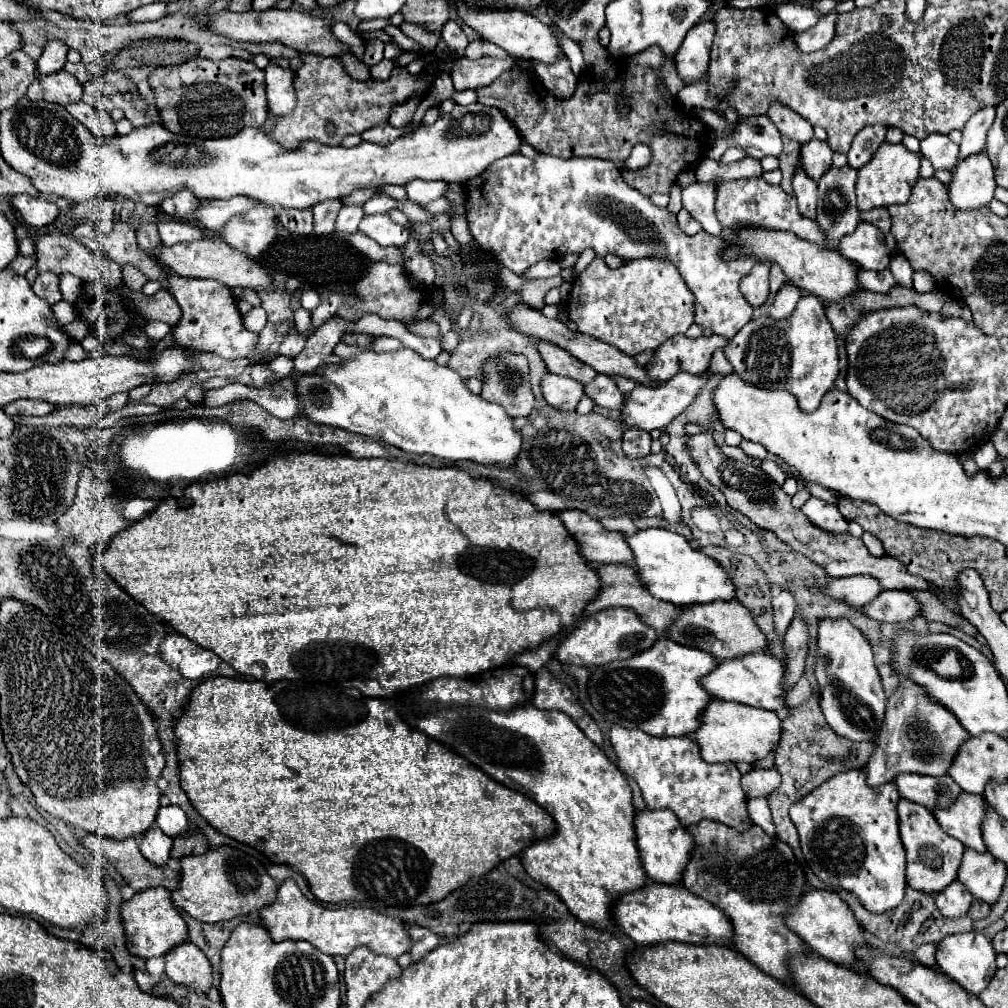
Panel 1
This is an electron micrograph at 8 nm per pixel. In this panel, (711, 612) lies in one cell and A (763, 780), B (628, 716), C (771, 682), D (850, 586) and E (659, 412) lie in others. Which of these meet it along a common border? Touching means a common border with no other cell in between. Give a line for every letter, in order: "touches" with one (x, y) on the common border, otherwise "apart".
A: apart
B: touches (692, 647)
C: touches (742, 655)
D: apart
E: apart

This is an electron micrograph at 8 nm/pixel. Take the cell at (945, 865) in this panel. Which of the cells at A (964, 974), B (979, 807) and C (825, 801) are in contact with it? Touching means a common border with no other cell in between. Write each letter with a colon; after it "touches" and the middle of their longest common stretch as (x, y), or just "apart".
A: apart
B: touches (948, 833)
C: touches (902, 843)

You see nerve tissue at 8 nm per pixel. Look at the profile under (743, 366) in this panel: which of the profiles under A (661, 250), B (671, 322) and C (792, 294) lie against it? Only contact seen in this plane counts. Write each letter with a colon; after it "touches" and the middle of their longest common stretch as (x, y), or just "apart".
A: touches (740, 328)
B: apart
C: touches (790, 314)

